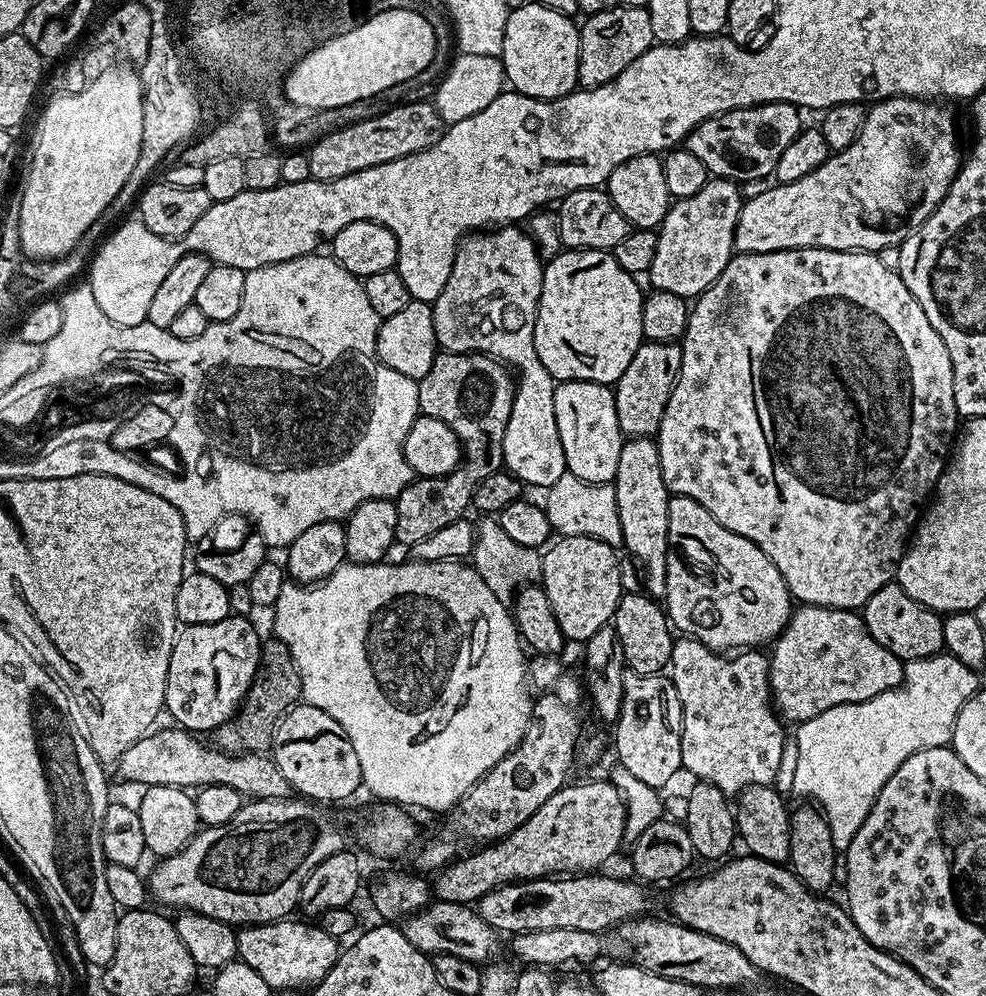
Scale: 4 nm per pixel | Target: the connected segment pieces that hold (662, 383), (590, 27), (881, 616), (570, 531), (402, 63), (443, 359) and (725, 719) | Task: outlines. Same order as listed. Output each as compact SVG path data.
M641 342L630 366L618 378L614 385L617 402L618 426L625 437L655 437L660 431L662 414L666 414L666 402L676 385L676 379L682 366L682 350L676 342Z
M617 6L589 15L579 25L580 57L578 58L578 84L580 88L597 88L606 82L616 80L618 74L634 62L646 50L654 47L654 29L650 26L647 7L628 8Z
M898 583L887 584L864 603L862 609L864 625L868 633L878 642L878 646L886 646L902 661L921 660L927 656L938 656L944 652L941 613L931 612L926 606L914 602L906 590Z
M564 473L545 493L544 509L553 531L563 536L598 538L614 549L623 547L621 520L617 510L616 487L611 483L588 484Z
M385 8L383 11L373 11L369 20L361 19L355 28L340 36L331 36L324 43L317 43L305 51L287 69L283 77L282 92L288 95L292 104L307 110L321 108L345 108L350 102L358 102L362 98L377 96L389 86L398 82L406 82L406 78L414 78L414 74L422 74L436 59L438 41L432 24L417 9Z
M443 350L437 351L434 362L430 366L430 374L426 374L418 381L418 402L420 403L420 411L423 415L430 418L438 418L442 422L446 422L446 426L450 426L450 430L454 430L454 434L460 440L462 449L462 466L457 468L454 473L454 480L457 484L448 484L452 482L425 482L423 479L413 479L412 483L407 484L400 491L399 496L395 497L396 509L398 510L398 526L396 527L396 544L402 546L411 546L422 542L422 538L430 538L430 534L442 530L442 526L450 526L450 522L461 519L465 515L464 511L469 511L472 508L472 495L478 486L478 482L482 482L482 478L486 478L489 474L501 471L504 468L504 451L502 450L502 442L506 438L506 422L510 422L510 414L512 413L512 400L516 397L516 389L514 387L514 376L511 371L500 361L494 359L493 356L484 356L480 352L446 352Z
M681 635L672 642L672 663L670 665L670 679L678 690L678 702L682 702L682 762L681 769L690 775L696 776L697 781L718 786L728 797L735 798L752 784L772 784L775 776L780 772L780 763L784 760L784 728L781 717L778 715L772 702L772 686L768 682L770 674L770 660L763 656L760 650L740 650L735 654L721 654L712 648L707 648L702 642L693 640L692 637Z

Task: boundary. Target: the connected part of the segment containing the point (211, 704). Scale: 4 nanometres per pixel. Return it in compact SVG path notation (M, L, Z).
M230 614L222 622L184 626L176 633L166 678L164 707L179 727L193 733L211 733L236 715L252 685L260 661L262 636L244 616Z

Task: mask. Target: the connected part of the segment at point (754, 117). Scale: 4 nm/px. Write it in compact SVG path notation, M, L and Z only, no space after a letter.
M779 100L758 106L746 106L730 110L702 122L689 136L685 136L683 147L695 154L713 177L721 180L764 180L775 173L778 158L782 158L786 146L798 138L802 131L801 109L795 104Z

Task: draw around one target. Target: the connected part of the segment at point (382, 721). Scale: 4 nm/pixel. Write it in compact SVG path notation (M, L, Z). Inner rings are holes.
M495 519L481 520L484 521L476 528L476 544L470 557L470 563L476 567L477 573L474 569L467 568L467 563L454 560L418 560L407 562L408 564L345 562L338 570L334 570L334 574L328 576L326 582L308 587L292 582L287 585L286 591L278 594L278 602L274 606L274 636L288 647L298 666L303 703L330 714L330 718L334 718L334 722L338 722L338 726L344 728L346 738L350 738L354 746L354 754L358 754L363 787L369 788L377 796L377 801L395 802L401 806L411 806L413 809L425 808L428 812L447 813L460 803L460 799L486 775L488 769L519 746L522 734L526 730L534 696L533 693L528 693L530 681L526 656L524 660L525 649L522 647L520 633L516 631L516 621L512 619L509 605L520 589L541 579L544 562L537 549L522 546L522 542L514 542L514 538L508 537L506 530L502 530L502 526Z

